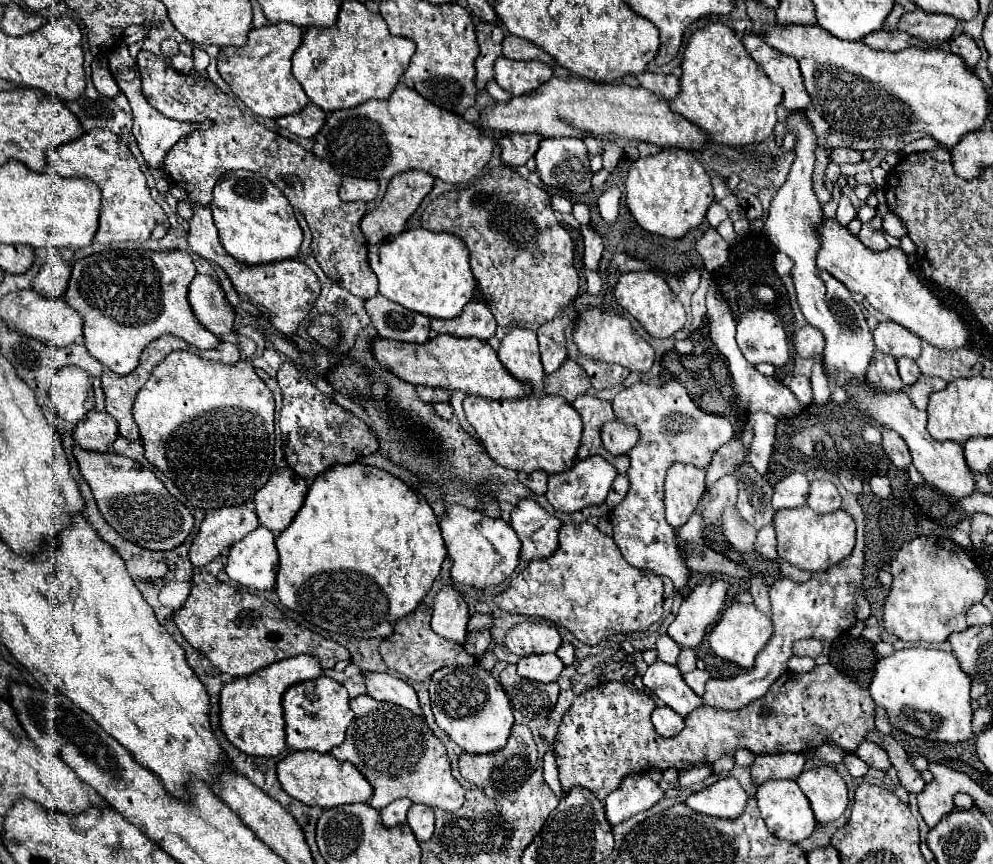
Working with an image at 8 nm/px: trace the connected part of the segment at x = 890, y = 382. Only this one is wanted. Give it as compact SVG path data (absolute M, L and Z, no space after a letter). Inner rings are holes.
M876 351L872 357L872 363L866 373L868 387L878 393L890 393L890 391L902 391L902 379L898 377L896 359L890 355L884 355L882 351Z

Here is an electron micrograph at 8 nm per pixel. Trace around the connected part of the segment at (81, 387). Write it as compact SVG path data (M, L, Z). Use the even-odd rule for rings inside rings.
M62 367L52 378L48 394L50 409L68 423L78 423L94 409L92 377L78 367Z

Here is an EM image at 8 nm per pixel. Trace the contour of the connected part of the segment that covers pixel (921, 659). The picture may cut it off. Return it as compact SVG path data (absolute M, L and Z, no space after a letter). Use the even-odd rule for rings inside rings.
M908 647L892 653L890 657L882 657L876 663L872 681L870 681L870 697L878 707L882 707L892 727L930 741L946 741L946 743L958 743L972 739L972 707L970 707L970 677L958 667L958 661L952 653L928 649L928 647Z

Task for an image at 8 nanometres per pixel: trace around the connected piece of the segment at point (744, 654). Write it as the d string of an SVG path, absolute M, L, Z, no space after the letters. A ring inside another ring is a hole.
M732 603L722 613L722 619L716 623L712 633L708 635L708 643L712 651L724 661L732 661L742 669L752 669L756 655L768 645L770 637L772 637L772 621L762 611L758 611L754 605Z

